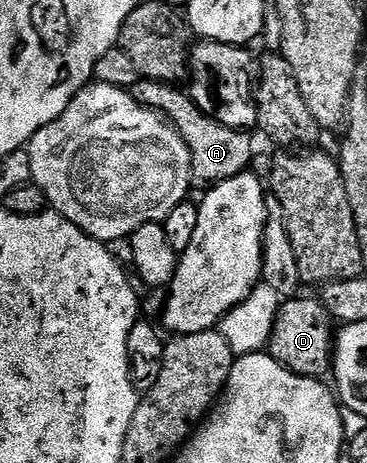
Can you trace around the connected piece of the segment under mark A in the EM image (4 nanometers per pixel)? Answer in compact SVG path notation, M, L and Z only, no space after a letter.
M141 77L130 90L132 98L155 113L163 115L180 133L180 138L192 156L192 184L200 191L245 172L252 161L252 141L243 129L231 129L203 113L187 92L184 93L171 81L155 81Z

